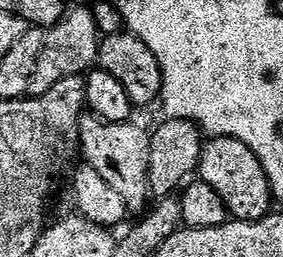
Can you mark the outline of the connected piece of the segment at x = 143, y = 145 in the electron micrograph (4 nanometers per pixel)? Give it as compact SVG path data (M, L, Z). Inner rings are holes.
M89 114L81 122L80 155L84 163L92 166L123 198L130 213L144 213L151 200L149 191L149 163L151 162L150 133L144 132L137 122L108 124Z

